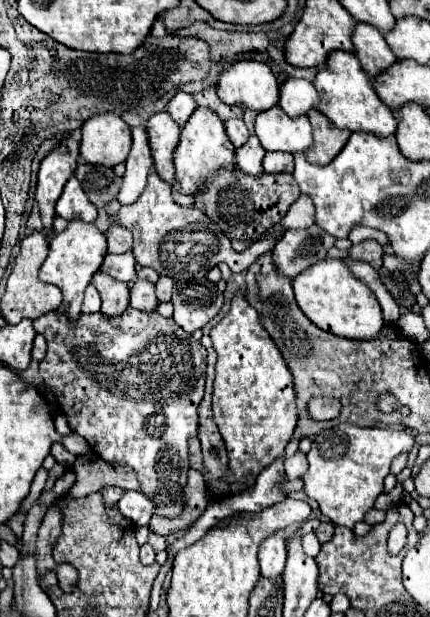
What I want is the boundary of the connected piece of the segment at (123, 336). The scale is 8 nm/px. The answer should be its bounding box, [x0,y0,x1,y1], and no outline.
[34,307,206,519]

